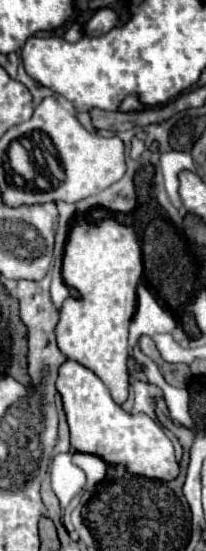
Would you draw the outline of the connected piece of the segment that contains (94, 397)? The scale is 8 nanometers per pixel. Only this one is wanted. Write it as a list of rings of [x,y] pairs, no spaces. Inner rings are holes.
[[[66,359],[64,365],[60,365],[56,389],[62,395],[62,407],[70,425],[72,447],[76,451],[96,455],[112,465],[122,465],[132,475],[160,481],[172,481],[178,477],[172,441],[164,431],[150,417],[128,415],[120,405],[116,405],[106,385],[90,369]]]

